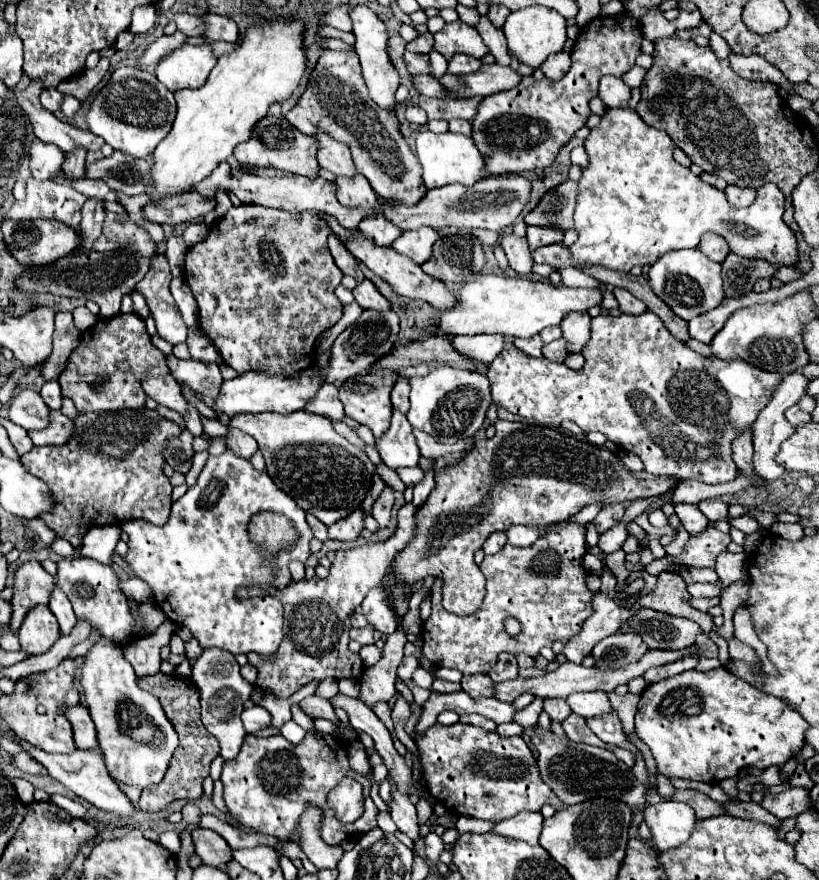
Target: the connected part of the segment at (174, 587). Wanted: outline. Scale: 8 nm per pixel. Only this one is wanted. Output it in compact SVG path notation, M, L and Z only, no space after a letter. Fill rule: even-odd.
M226 450L220 456L210 456L206 460L196 484L190 486L188 492L172 504L170 520L164 526L154 526L146 520L128 520L122 524L122 530L128 534L128 552L124 556L124 562L130 566L134 576L138 576L140 580L144 580L150 586L152 594L158 594L158 606L162 608L166 618L172 620L174 624L184 624L194 634L194 638L198 640L198 644L204 650L216 646L216 648L232 652L234 656L248 654L248 652L258 652L258 654L270 656L278 650L278 646L284 638L284 632L282 632L282 626L284 626L282 612L284 610L282 610L282 604L278 602L278 598L262 596L262 598L240 600L236 596L236 588L246 586L246 582L248 584L270 582L278 590L286 588L288 582L292 582L288 562L292 562L292 560L306 562L308 560L312 530L306 524L304 510L298 508L296 502L288 494L284 494L272 482L272 478L268 478L266 472L254 470L254 466L248 460L234 456L230 450ZM270 508L280 508L280 514L288 516L292 520L292 524L300 530L300 542L296 542L296 546L292 550L288 550L286 566L280 568L278 572L274 572L274 568L268 560L264 562L264 558L260 556L256 546L248 542L248 534L246 534L252 514L258 514L262 510L270 510Z

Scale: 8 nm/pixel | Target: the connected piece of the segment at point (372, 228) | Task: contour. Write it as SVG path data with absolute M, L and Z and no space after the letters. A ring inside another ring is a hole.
M376 212L376 214L366 216L360 222L358 228L366 236L370 236L374 240L374 244L378 244L378 246L390 246L402 234L402 230L398 226L394 226L382 212Z

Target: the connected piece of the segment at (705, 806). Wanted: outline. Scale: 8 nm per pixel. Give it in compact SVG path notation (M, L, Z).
M676 790L674 798L678 802L686 802L690 808L694 808L696 818L710 818L710 816L720 816L726 814L724 804L708 798L706 794L698 792L698 790Z

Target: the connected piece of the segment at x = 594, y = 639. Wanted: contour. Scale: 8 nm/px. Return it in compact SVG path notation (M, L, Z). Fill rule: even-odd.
M602 592L594 594L592 606L594 606L592 616L584 622L582 630L570 638L568 646L562 648L562 654L574 664L582 664L582 660L592 654L592 648L602 638L618 632L620 624L632 618L640 610L638 602L634 602L630 608L624 608Z

